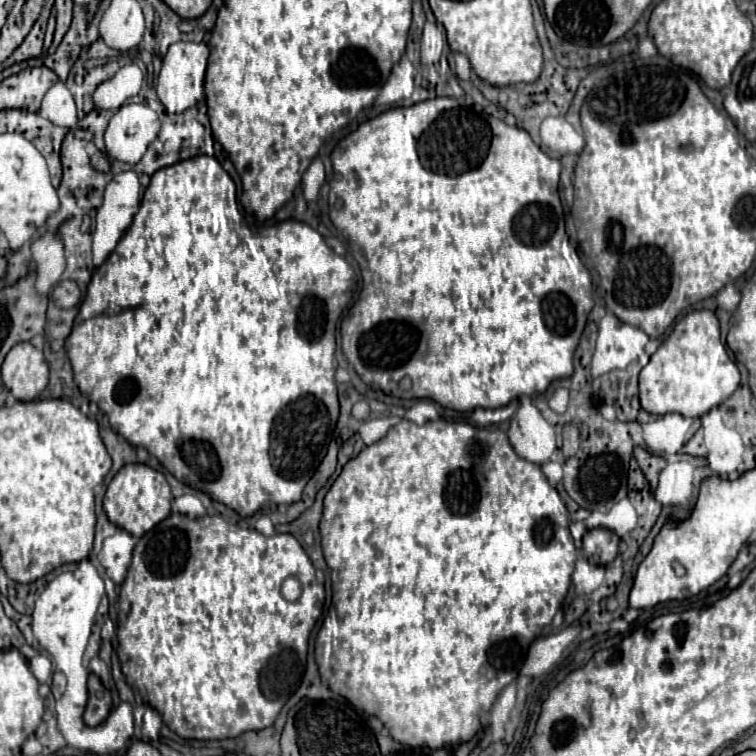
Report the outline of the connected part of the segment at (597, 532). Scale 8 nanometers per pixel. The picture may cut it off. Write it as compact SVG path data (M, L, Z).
M598 527L598 529L590 529L584 535L584 551L588 555L598 555L596 563L600 563L600 565L606 565L616 559L618 543L620 543L620 537L610 529Z

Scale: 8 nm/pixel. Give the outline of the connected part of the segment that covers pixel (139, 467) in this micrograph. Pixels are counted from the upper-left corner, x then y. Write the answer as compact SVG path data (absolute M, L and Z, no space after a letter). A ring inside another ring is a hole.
M144 463L124 465L114 475L114 479L110 481L106 495L104 495L104 511L106 511L108 519L114 525L126 529L134 537L142 537L156 523L166 519L170 515L170 503L172 503L172 493L170 493L170 485L168 485L166 477L160 471L156 471Z

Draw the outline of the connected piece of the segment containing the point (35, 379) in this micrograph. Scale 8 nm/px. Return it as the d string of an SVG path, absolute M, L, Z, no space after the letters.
M16 343L2 363L2 381L18 401L36 399L48 385L48 363L32 343Z

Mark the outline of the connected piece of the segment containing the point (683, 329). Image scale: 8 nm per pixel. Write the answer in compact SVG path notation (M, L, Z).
M698 309L676 323L668 339L640 371L640 403L648 413L680 413L694 419L722 405L736 391L738 383L740 371L720 341L716 315L708 309Z

